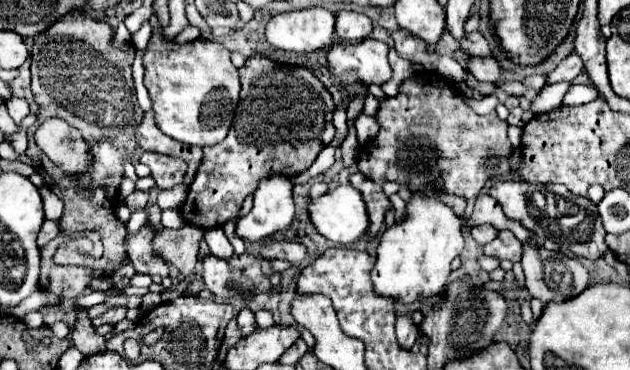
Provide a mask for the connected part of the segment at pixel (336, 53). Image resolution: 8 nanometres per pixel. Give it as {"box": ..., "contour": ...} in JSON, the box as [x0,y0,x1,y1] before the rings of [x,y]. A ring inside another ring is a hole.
{"box":[327,38,391,86],"contour":[[[367,38],[359,44],[345,44],[335,40],[327,50],[331,74],[337,84],[363,82],[381,86],[391,78],[391,66],[387,60],[389,44]]]}

